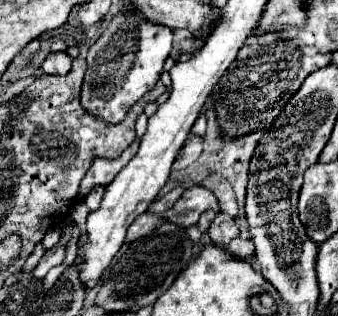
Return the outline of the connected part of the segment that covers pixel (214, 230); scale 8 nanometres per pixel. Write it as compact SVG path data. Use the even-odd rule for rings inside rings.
M217 213L217 217L211 221L207 233L209 233L213 243L227 247L229 241L239 235L239 229L237 229L237 223L235 223L235 219L231 215Z

